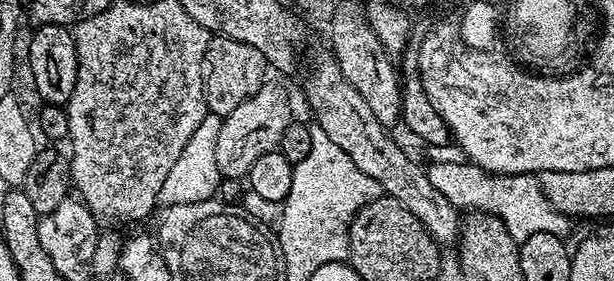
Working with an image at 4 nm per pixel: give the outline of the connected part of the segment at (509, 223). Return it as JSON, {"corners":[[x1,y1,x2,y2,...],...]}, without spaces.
{"corners":[[435,163,426,168,431,182,454,207,467,211,488,211,503,222,509,237,515,243,524,243,533,233,553,233,567,237,571,231,572,216,559,212,549,201,535,175,492,175,475,163]]}

